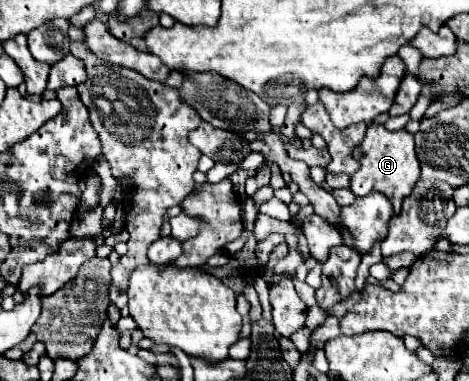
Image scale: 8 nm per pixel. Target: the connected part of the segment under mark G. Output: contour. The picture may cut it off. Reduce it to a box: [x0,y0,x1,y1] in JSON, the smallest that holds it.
[351,123,419,215]

